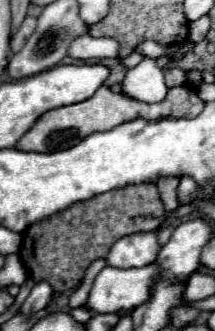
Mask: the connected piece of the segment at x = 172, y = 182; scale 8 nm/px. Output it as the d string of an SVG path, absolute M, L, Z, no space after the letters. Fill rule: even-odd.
M163 176L163 178L159 178L155 182L157 190L159 190L159 196L161 196L161 202L163 202L163 206L165 206L165 210L169 214L179 208L179 200L177 200L179 180L181 180L179 176Z

